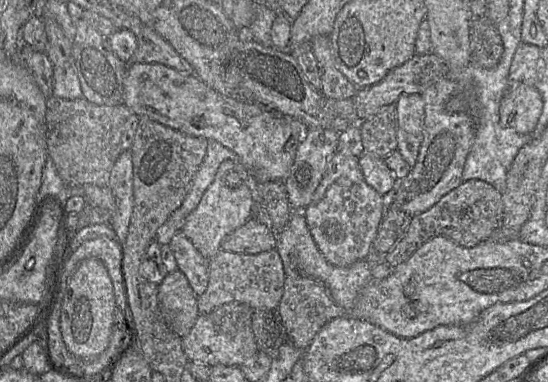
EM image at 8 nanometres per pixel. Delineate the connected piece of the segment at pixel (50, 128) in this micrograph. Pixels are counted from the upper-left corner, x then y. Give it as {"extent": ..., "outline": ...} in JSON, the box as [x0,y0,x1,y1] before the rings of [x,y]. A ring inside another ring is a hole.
{"extent":[46,94,139,186],"outline":[[[51,94],[46,102],[48,154],[57,172],[68,186],[84,184],[109,185],[111,169],[119,155],[131,145],[139,116],[123,103],[97,105],[85,97],[64,99]]]}

